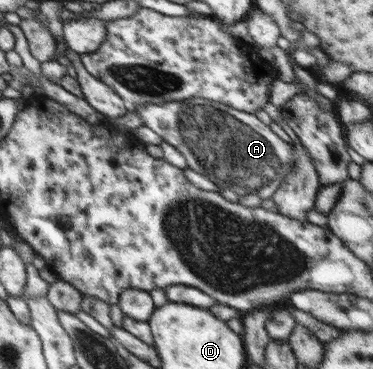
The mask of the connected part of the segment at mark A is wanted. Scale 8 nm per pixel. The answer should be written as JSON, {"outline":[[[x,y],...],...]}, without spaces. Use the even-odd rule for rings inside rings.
{"outline":[[[197,97],[164,104],[136,105],[130,109],[140,116],[145,126],[160,135],[164,142],[177,148],[184,155],[191,170],[206,176],[221,190],[230,189],[238,196],[254,194],[263,200],[272,199],[292,171],[295,162],[293,146],[280,139],[270,127],[260,122],[255,114],[247,114],[226,104]]]}

